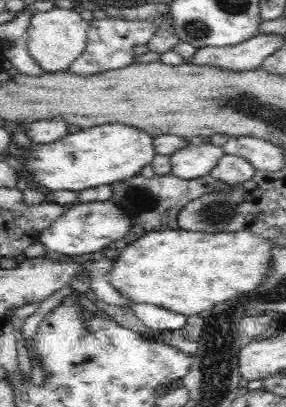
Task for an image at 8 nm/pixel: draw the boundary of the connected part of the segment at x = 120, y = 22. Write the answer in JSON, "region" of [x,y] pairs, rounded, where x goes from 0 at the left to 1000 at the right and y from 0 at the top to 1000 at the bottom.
{"region":[[[385,44],[367,47],[322,47],[311,52],[311,64],[304,71],[304,108],[287,128],[287,135],[262,145],[259,152],[245,157],[234,174],[245,179],[262,179],[266,184],[336,184],[346,177],[406,172],[444,160],[469,157],[476,135],[469,133],[469,115],[476,111],[510,111],[521,96],[531,96],[535,81],[545,81],[545,71],[559,66],[563,44],[542,49],[441,49],[437,44]]]}

